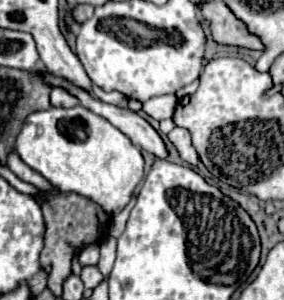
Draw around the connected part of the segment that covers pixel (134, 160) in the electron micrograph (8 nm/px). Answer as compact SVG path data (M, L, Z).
M76 105L72 109L50 107L48 111L30 113L26 117L26 125L16 139L16 153L30 169L38 171L44 179L48 179L52 187L62 193L76 193L92 199L94 203L102 205L102 209L106 209L106 215L110 217L118 215L128 205L136 185L144 177L144 157L140 149L120 129L116 129L112 123L94 115L82 105Z

